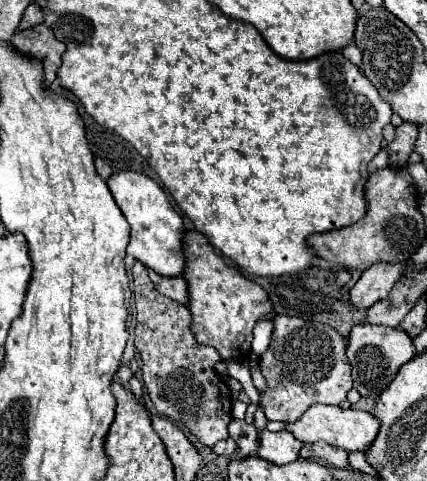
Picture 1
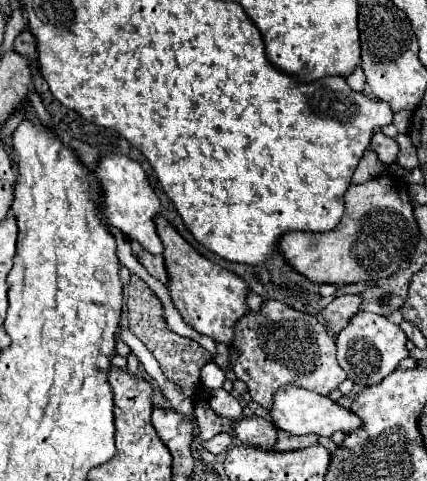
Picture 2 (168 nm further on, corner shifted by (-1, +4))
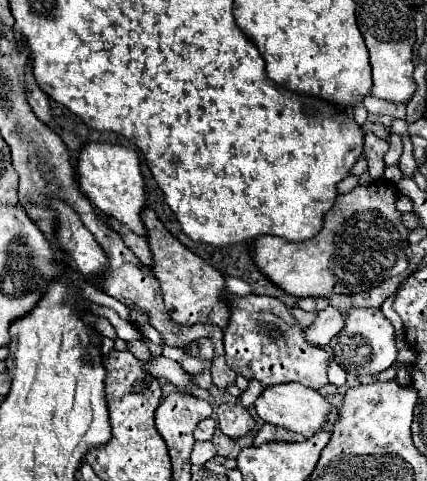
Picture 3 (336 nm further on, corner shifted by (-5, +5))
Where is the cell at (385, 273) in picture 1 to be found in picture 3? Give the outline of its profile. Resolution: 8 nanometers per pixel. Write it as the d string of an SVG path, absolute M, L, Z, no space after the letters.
M325 308L317 314L317 318L313 320L313 324L309 328L303 330L305 334L305 340L311 344L311 346L321 346L321 348L327 348L331 338L345 326L343 324L345 318L339 310L333 310L333 308Z

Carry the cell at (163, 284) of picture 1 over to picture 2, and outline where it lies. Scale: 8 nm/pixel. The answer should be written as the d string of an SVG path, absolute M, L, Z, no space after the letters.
M131 241L131 249L135 253L135 257L139 259L139 263L149 271L151 277L155 277L157 281L161 281L163 285L169 283L169 277L167 277L167 267L165 267L165 259L161 255L151 255L151 253L145 253L141 245L133 243Z

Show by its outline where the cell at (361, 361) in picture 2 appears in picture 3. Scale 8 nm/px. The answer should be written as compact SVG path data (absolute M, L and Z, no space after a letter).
M351 308L349 314L345 316L345 330L341 330L333 342L333 360L349 374L355 374L359 378L379 374L387 370L395 358L397 358L397 348L395 348L395 334L391 322L383 316L383 312L377 308Z

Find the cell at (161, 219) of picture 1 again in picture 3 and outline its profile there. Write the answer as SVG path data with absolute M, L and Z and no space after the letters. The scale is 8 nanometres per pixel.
M107 142L83 144L83 148L77 154L75 174L77 174L75 180L79 184L79 190L91 200L91 204L99 212L125 224L135 234L145 236L145 228L141 222L141 210L147 200L147 190L143 184L139 158L135 150L127 146L119 146L119 144L107 144Z

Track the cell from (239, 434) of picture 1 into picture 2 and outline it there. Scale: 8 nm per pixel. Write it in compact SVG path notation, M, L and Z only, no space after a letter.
M213 389L209 403L211 403L213 411L215 411L217 415L221 415L223 419L227 419L229 423L237 423L237 421L243 419L243 417L241 417L241 415L243 415L241 403L239 403L231 393L227 393L225 389Z

